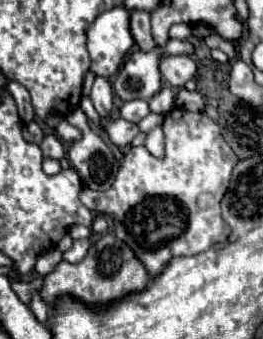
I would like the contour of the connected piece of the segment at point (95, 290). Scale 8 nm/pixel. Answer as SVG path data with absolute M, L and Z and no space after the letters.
M105 234L97 244L91 246L91 250L81 262L61 262L51 274L47 274L43 278L39 296L49 306L55 306L55 302L63 298L63 294L71 294L71 298L79 298L79 302L87 302L87 306L103 306L105 310L107 302L115 302L115 298L123 298L123 294L131 294L131 290L143 290L147 282L147 270L135 258L131 248L119 242L113 234Z

